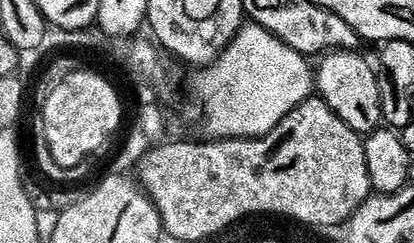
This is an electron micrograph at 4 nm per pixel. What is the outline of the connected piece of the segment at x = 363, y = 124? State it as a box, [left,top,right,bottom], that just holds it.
[314,49,382,136]

